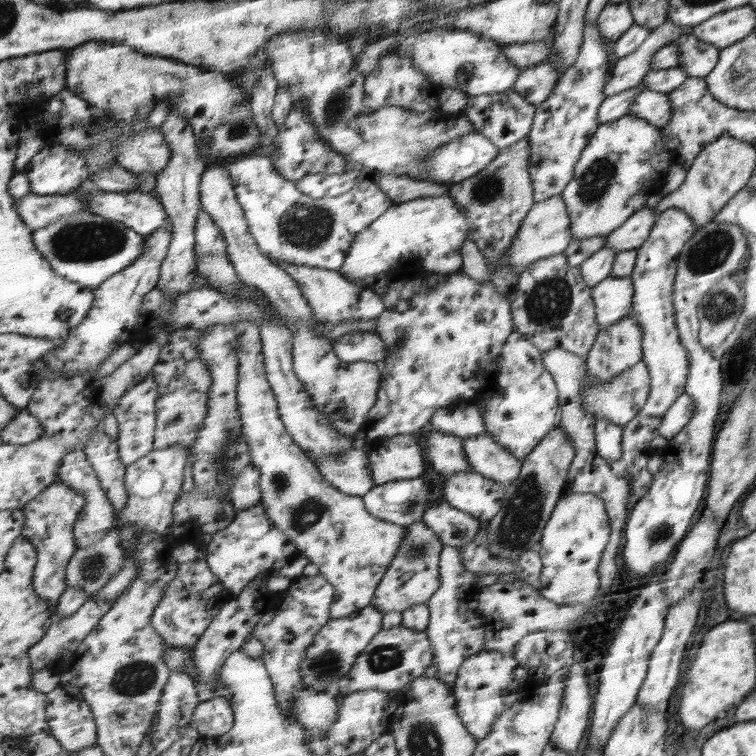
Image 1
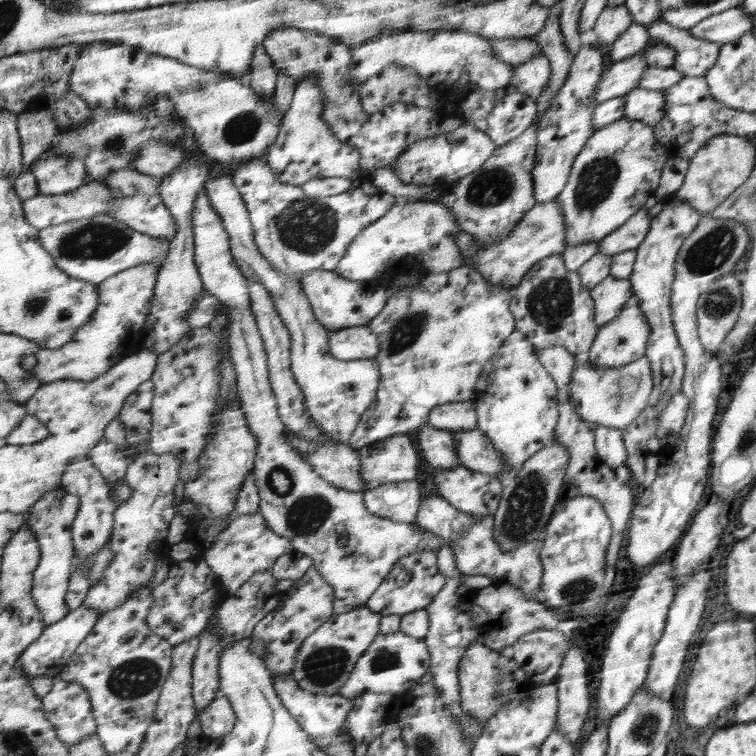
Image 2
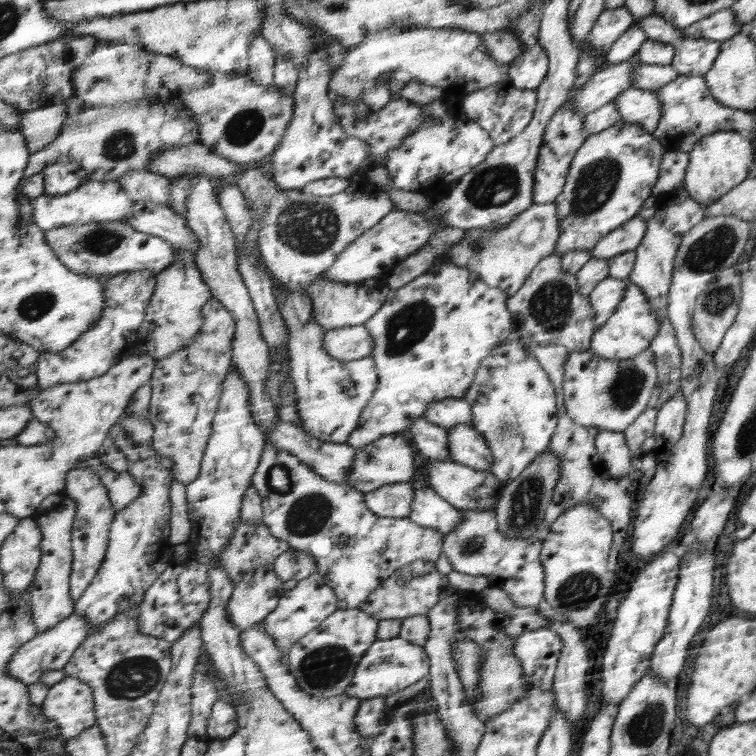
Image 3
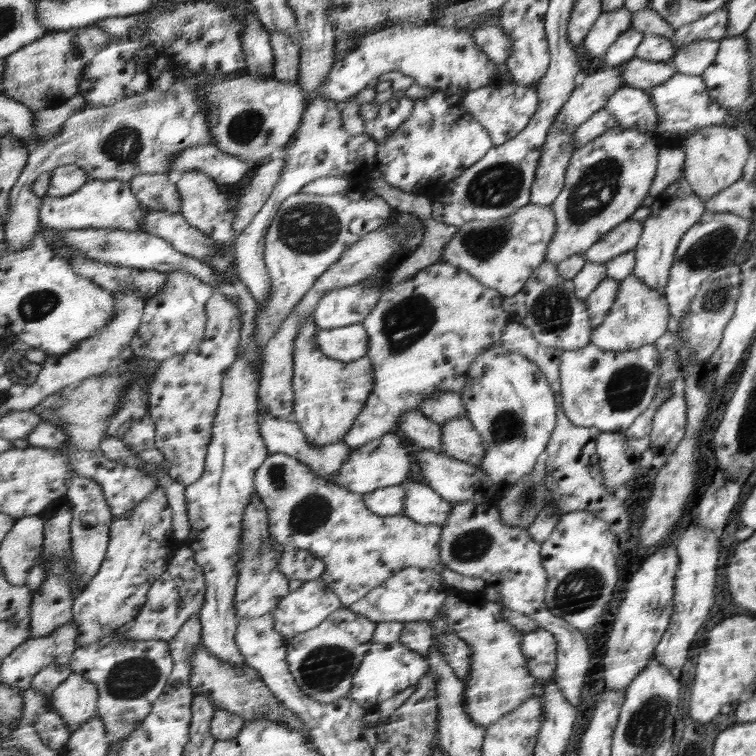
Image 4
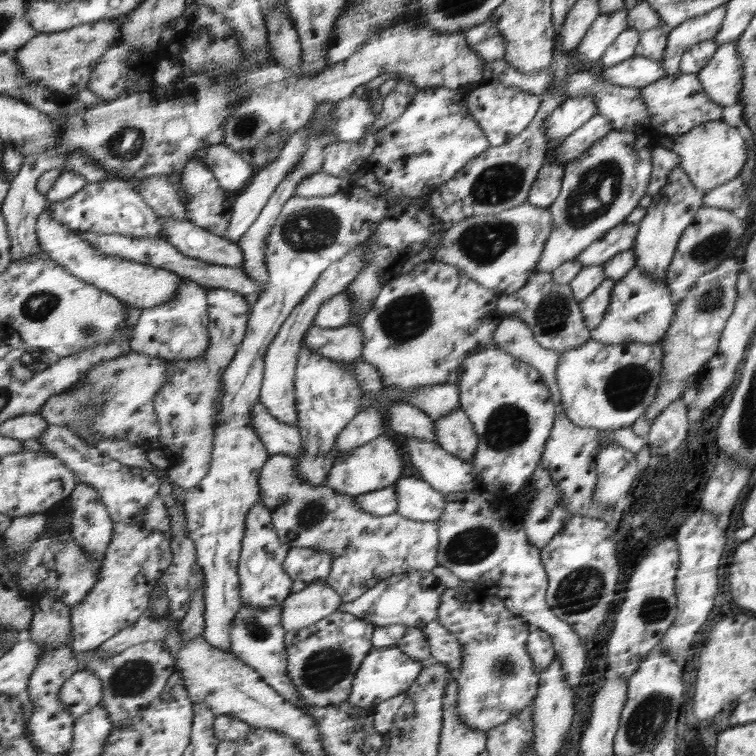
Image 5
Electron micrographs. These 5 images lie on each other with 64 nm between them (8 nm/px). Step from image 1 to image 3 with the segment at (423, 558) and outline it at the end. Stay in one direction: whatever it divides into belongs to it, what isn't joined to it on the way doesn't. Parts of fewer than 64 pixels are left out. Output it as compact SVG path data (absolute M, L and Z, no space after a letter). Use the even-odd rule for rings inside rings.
M416 561L410 565L403 566L388 577L379 588L370 594L358 609L371 614L374 618L381 620L399 618L400 620L409 616L426 615L430 612L446 592L450 582L446 575L436 571L435 563L432 561Z

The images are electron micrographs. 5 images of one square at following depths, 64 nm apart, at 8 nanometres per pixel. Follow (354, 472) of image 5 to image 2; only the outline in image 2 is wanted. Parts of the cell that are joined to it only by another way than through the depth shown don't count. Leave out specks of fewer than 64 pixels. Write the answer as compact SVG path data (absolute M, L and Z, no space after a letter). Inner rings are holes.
M406 434L384 438L358 449L365 490L387 482L416 479L422 459Z

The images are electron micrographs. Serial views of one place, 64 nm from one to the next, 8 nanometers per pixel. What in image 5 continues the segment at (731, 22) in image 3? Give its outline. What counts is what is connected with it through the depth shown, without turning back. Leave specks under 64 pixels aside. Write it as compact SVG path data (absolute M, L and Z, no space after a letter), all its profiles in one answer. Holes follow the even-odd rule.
M722 5L718 9L711 10L710 13L691 18L671 30L667 38L665 56L660 60L667 70L667 76L664 78L681 73L678 62L688 48L705 40L713 40L723 26L726 12L725 5Z

